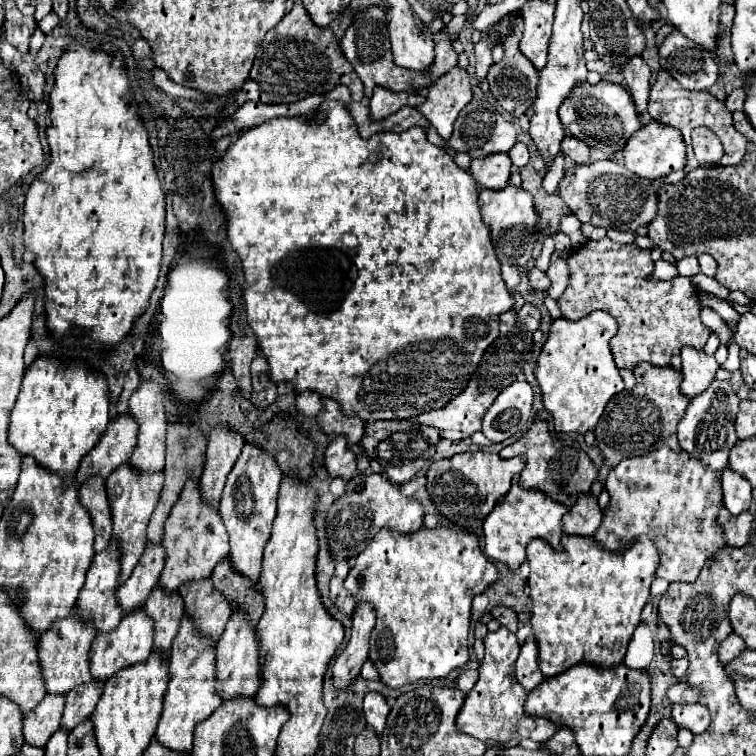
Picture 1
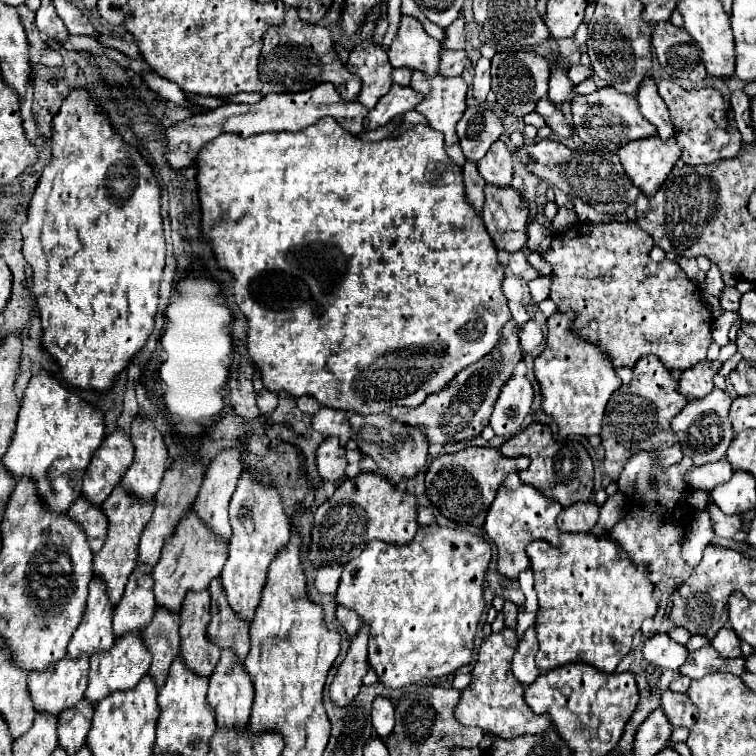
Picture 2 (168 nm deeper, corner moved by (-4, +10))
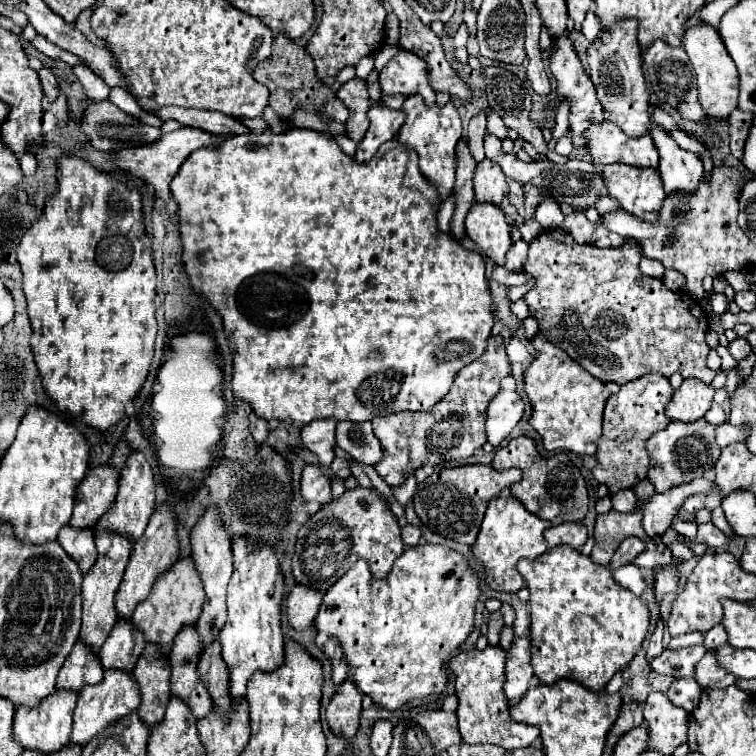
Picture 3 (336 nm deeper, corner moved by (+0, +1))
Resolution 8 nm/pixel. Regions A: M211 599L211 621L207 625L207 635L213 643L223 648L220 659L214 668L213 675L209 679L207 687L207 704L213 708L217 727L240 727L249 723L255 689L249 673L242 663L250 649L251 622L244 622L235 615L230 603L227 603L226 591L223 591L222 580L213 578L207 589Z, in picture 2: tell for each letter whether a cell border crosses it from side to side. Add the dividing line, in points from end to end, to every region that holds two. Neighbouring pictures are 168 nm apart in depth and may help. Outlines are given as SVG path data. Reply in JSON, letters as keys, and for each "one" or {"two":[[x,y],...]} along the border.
{"A":{"two":[[224,650],[229,647],[241,662]]}}

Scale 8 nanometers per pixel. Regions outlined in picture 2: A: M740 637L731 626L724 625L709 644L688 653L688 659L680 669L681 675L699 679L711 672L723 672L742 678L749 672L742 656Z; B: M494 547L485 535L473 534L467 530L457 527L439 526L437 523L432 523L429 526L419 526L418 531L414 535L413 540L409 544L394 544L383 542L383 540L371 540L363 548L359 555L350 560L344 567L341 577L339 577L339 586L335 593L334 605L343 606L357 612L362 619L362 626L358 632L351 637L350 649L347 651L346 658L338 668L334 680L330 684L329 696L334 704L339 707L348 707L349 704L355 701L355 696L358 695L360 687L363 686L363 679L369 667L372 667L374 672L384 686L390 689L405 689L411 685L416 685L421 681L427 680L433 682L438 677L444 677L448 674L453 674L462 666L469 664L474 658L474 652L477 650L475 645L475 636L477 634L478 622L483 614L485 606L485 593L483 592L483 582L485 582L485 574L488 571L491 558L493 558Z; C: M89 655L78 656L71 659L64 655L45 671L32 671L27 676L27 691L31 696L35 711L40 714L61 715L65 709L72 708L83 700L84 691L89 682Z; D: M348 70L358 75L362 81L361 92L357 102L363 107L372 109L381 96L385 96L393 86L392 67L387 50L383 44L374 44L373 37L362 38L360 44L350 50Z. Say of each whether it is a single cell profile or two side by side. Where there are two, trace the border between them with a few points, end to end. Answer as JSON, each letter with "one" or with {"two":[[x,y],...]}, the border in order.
{"A":{"two":[[709,642],[722,658],[741,656]]},"B":{"two":[[363,623],[367,626],[368,650],[366,658],[369,666]]},"C":"one","D":"one"}

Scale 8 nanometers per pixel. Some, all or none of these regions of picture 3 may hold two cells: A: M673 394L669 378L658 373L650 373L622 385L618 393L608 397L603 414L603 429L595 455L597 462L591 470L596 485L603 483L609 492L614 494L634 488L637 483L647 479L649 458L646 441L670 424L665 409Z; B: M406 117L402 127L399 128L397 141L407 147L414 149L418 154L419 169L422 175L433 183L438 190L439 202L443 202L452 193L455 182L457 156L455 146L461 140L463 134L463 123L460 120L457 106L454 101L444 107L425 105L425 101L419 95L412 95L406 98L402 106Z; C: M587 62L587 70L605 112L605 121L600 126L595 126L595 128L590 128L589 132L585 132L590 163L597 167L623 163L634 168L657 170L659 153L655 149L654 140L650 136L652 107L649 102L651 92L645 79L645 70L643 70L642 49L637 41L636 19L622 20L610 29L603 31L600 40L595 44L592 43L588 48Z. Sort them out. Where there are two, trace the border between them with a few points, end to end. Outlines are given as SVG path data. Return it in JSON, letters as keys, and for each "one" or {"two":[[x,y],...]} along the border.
{"A":"one","B":"one","C":{"two":[[605,120],[610,120],[616,124],[628,136],[649,135]]}}

